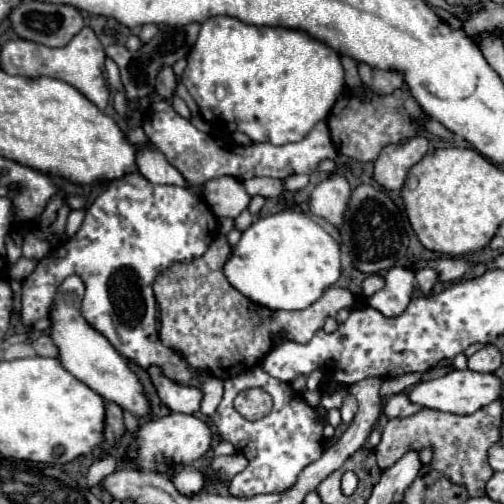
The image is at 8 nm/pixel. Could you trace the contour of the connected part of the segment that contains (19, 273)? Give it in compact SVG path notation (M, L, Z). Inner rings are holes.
M20 258L18 262L16 262L16 266L12 266L10 270L8 270L8 278L10 280L24 280L34 268L36 268L36 260L28 260L28 258Z

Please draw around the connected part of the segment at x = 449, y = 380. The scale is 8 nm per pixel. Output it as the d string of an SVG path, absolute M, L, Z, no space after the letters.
M452 370L442 378L418 382L408 390L410 402L418 406L426 406L432 410L440 412L450 412L450 414L472 414L480 410L482 406L498 400L502 394L502 380L496 378L494 374L480 374L480 372L470 372L470 370Z

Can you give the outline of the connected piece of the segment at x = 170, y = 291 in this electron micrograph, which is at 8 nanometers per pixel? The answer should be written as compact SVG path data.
M220 234L220 238L216 238L210 244L210 248L204 256L194 258L192 262L174 262L170 268L160 272L158 278L154 280L154 294L156 294L158 308L160 308L160 340L162 340L162 344L180 350L190 366L206 368L216 378L226 380L238 372L244 372L246 368L254 368L256 364L260 364L262 358L268 354L268 350L272 348L272 338L280 330L286 330L288 340L306 344L314 336L314 332L324 326L326 316L336 316L338 310L352 308L352 304L354 304L354 294L348 288L330 286L324 290L324 294L314 304L310 304L308 308L298 310L298 312L270 310L260 304L252 306L252 302L246 296L242 296L236 288L232 288L228 284L228 280L222 272L222 266L228 260L230 250L232 248L228 246L226 236Z

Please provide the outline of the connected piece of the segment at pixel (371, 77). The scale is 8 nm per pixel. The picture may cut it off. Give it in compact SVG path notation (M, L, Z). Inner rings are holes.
M358 64L360 78L366 86L370 86L378 94L390 94L396 88L402 88L404 76L398 70L376 70L368 64Z

